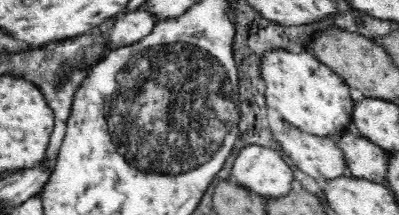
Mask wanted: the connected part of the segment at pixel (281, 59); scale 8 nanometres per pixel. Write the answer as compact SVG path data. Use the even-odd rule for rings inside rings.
M264 50L260 58L260 82L264 83L267 106L274 108L283 120L318 136L332 136L350 125L354 92L329 66L312 54L300 50Z

